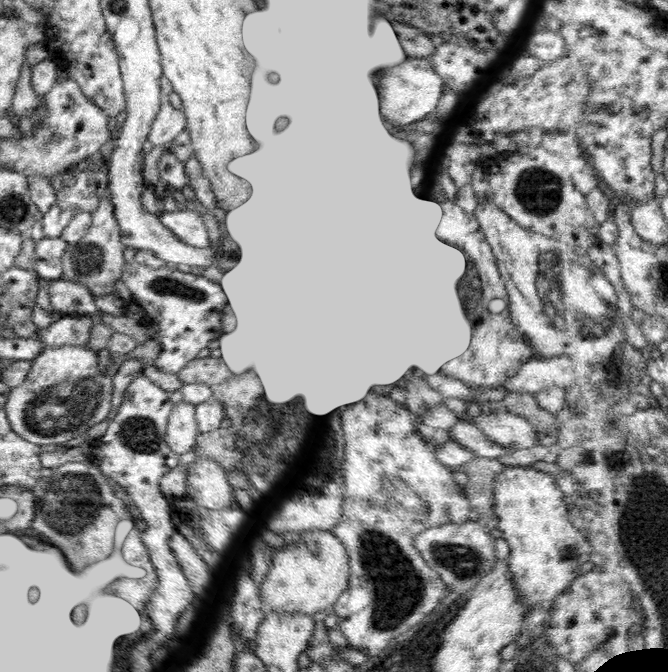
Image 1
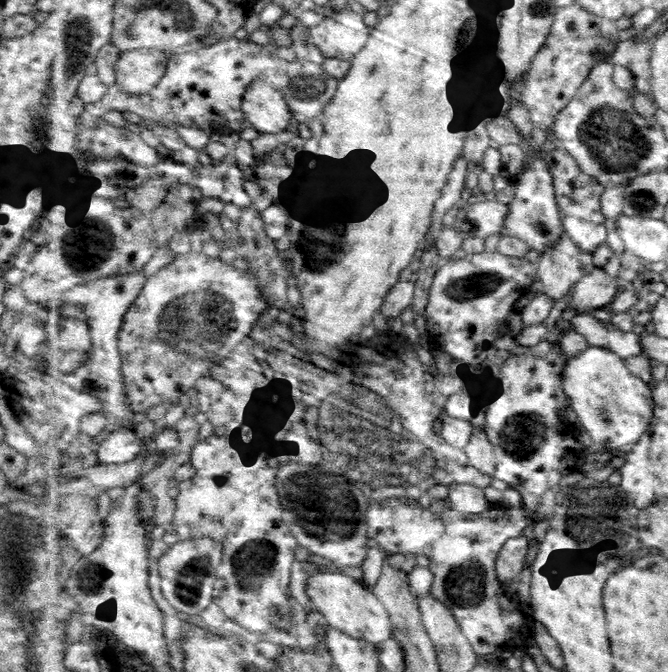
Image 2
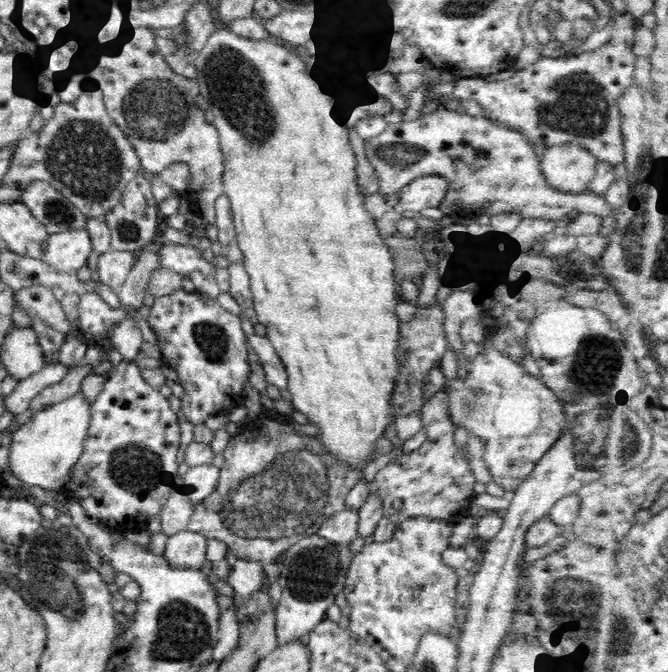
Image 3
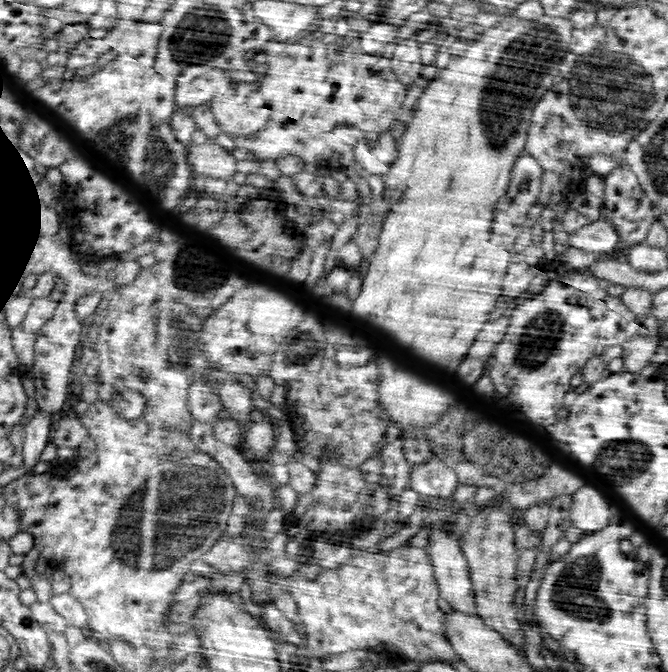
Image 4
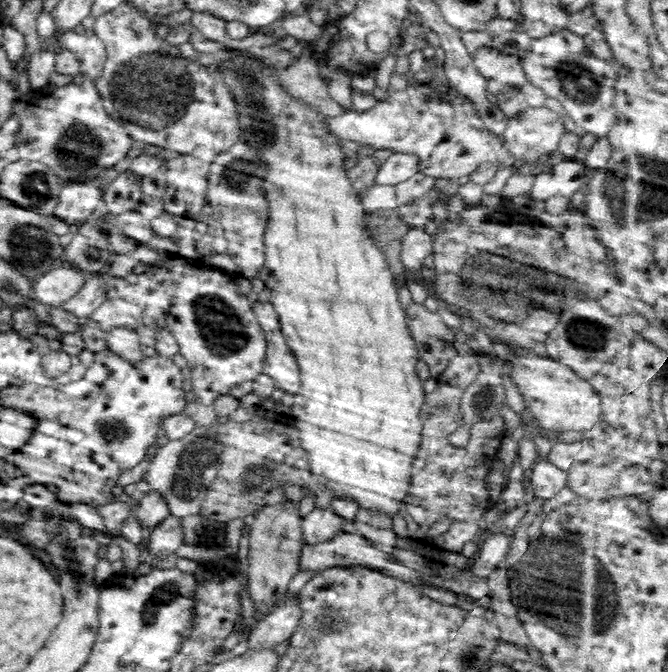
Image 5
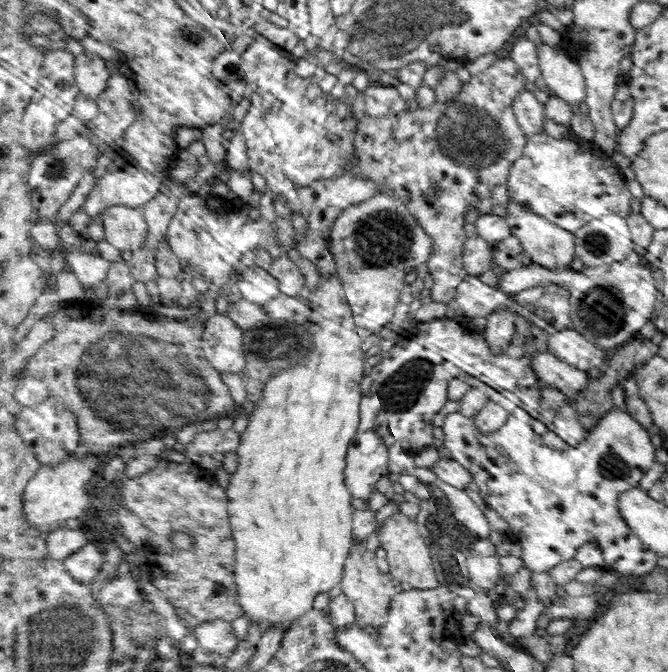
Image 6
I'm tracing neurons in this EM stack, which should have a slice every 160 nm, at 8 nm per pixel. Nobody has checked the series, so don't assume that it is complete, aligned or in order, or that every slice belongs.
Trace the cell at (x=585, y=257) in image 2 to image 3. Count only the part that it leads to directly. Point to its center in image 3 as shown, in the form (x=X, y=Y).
(x=127, y=338)

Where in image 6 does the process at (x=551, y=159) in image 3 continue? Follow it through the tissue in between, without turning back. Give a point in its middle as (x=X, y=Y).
(x=126, y=228)

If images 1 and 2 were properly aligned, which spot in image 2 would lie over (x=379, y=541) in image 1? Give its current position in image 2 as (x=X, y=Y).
(x=253, y=551)

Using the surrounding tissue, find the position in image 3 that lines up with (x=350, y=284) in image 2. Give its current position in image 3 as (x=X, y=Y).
(x=324, y=345)

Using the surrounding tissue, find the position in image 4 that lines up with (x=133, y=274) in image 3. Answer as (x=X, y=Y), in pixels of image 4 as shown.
(x=622, y=264)

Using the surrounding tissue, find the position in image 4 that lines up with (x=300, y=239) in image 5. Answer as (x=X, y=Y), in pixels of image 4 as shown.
(x=466, y=248)

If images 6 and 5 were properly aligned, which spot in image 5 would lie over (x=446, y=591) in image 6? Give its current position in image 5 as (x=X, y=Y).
(x=200, y=511)

